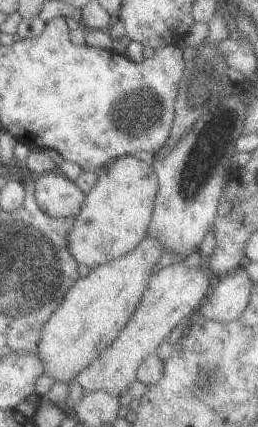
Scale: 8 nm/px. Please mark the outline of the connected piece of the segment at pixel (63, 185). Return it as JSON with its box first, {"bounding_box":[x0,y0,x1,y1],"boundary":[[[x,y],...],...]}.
{"bounding_box":[33,170,85,218],"boundary":[[[55,170],[35,175],[33,179],[37,208],[53,218],[77,215],[85,195],[72,181]]]}

